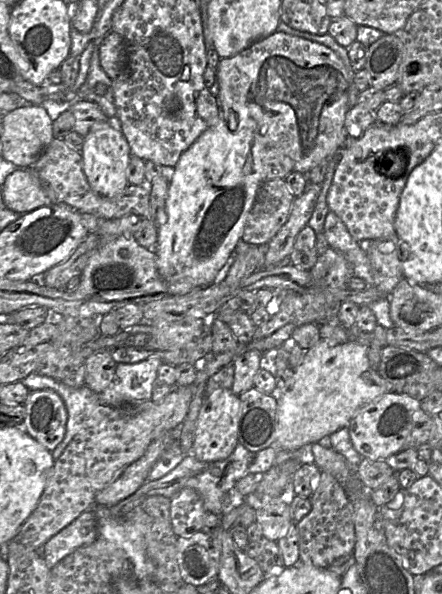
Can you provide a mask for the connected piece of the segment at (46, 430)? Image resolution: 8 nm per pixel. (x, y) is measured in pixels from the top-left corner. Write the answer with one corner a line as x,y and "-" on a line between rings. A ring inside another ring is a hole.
53,390
28,393
24,403
23,428
47,450
53,451
62,441
67,423
67,410
61,397

